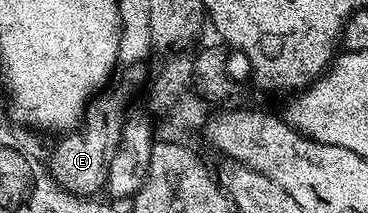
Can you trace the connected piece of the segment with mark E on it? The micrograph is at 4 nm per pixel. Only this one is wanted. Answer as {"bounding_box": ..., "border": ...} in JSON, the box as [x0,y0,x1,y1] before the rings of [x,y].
{"bounding_box":[46,72,150,196],"border":[[[124,72],[107,86],[106,90],[95,94],[84,109],[84,119],[81,127],[74,132],[65,134],[56,149],[50,155],[46,168],[52,178],[68,190],[79,196],[95,196],[99,189],[103,190],[108,180],[111,159],[121,143],[124,125],[128,120],[126,109],[132,97],[138,95],[149,82],[150,77],[140,77],[140,81],[124,81]]]}

